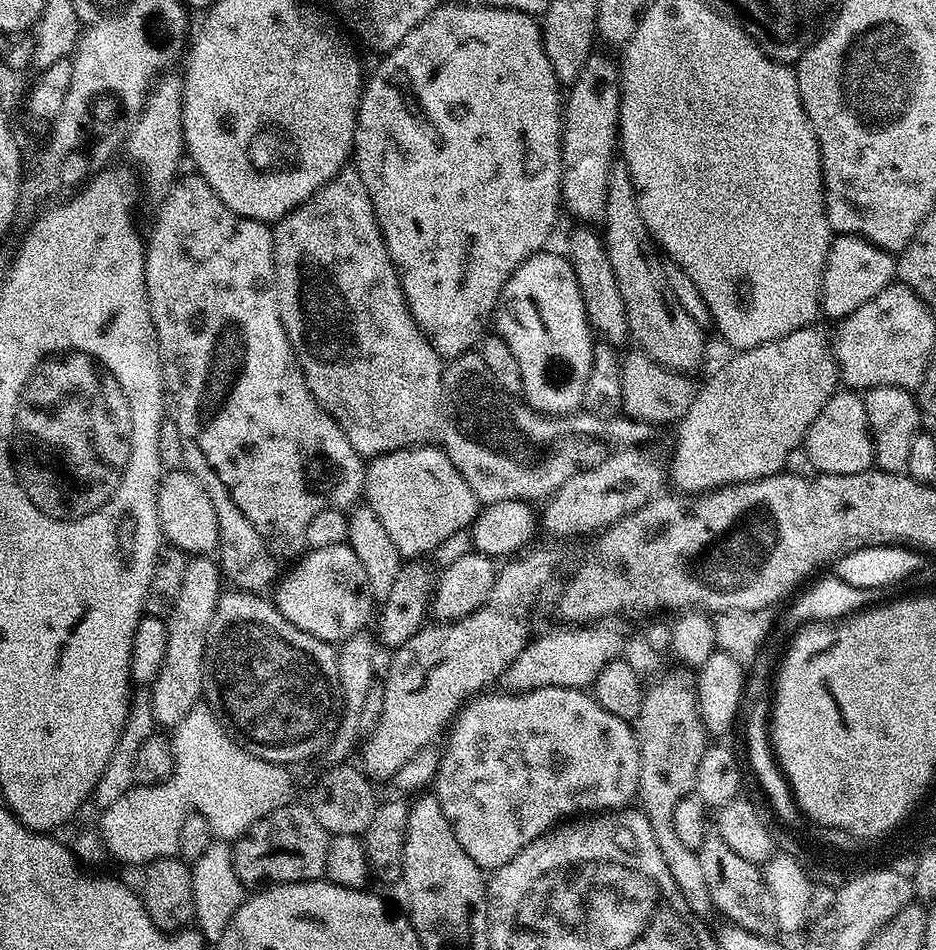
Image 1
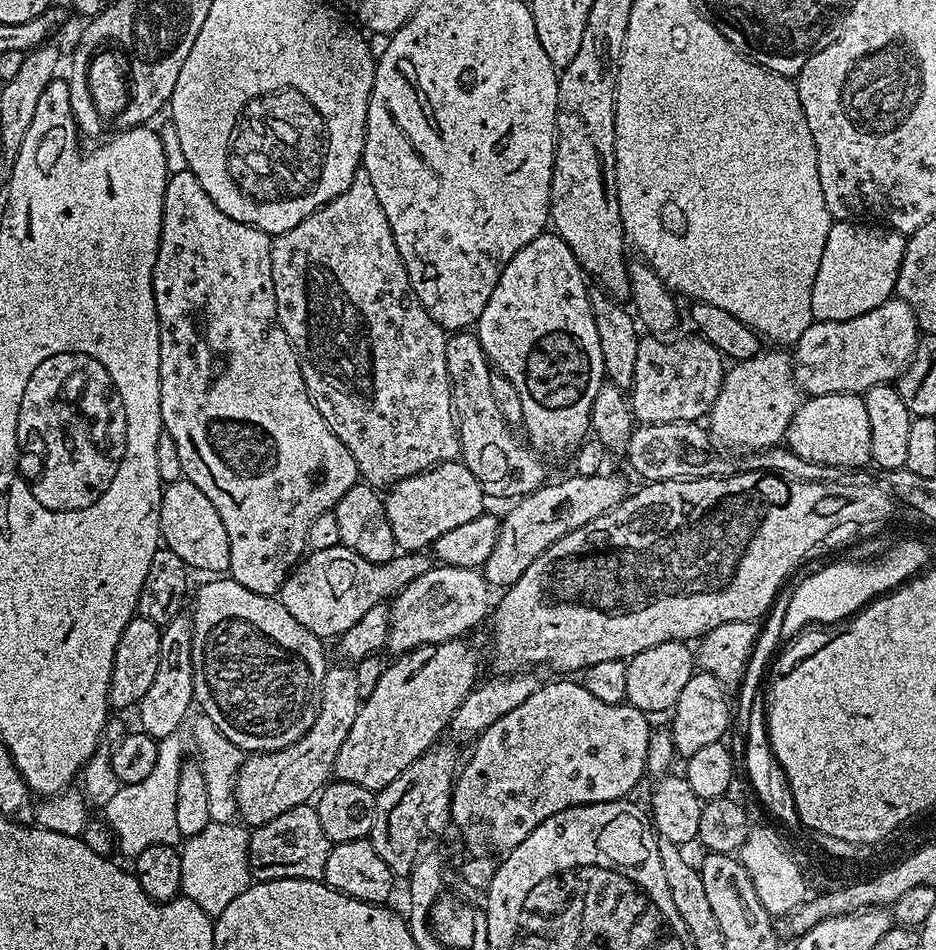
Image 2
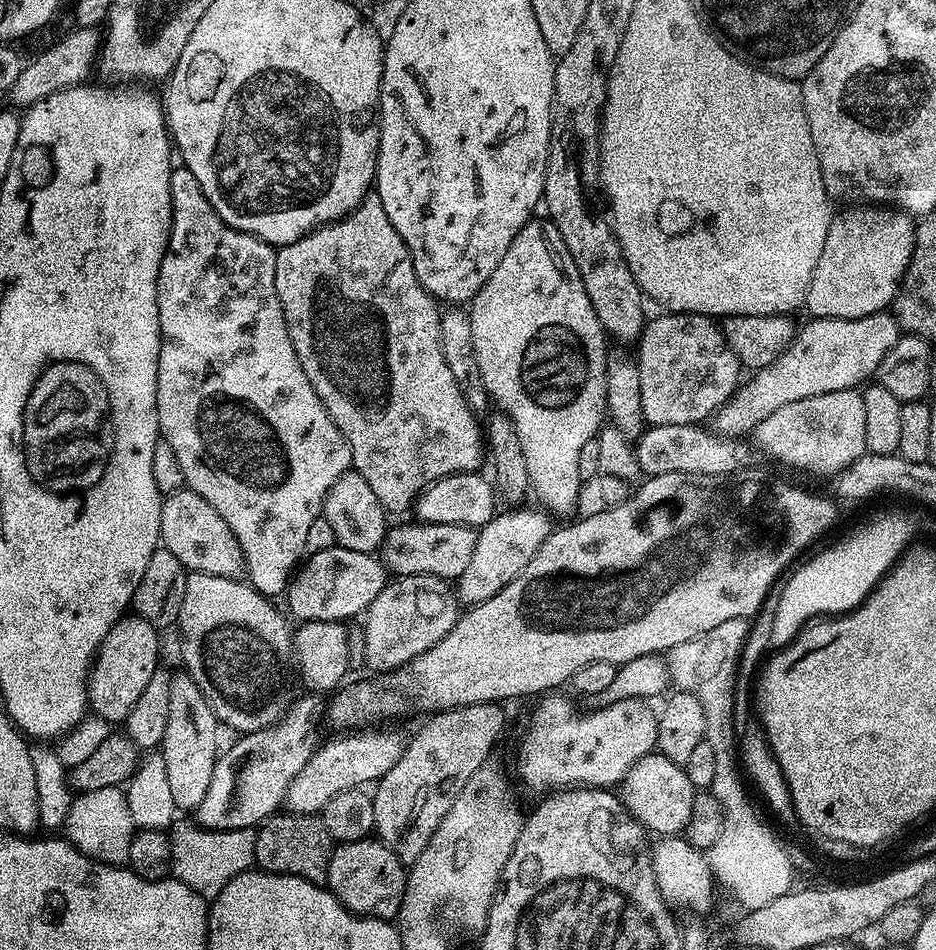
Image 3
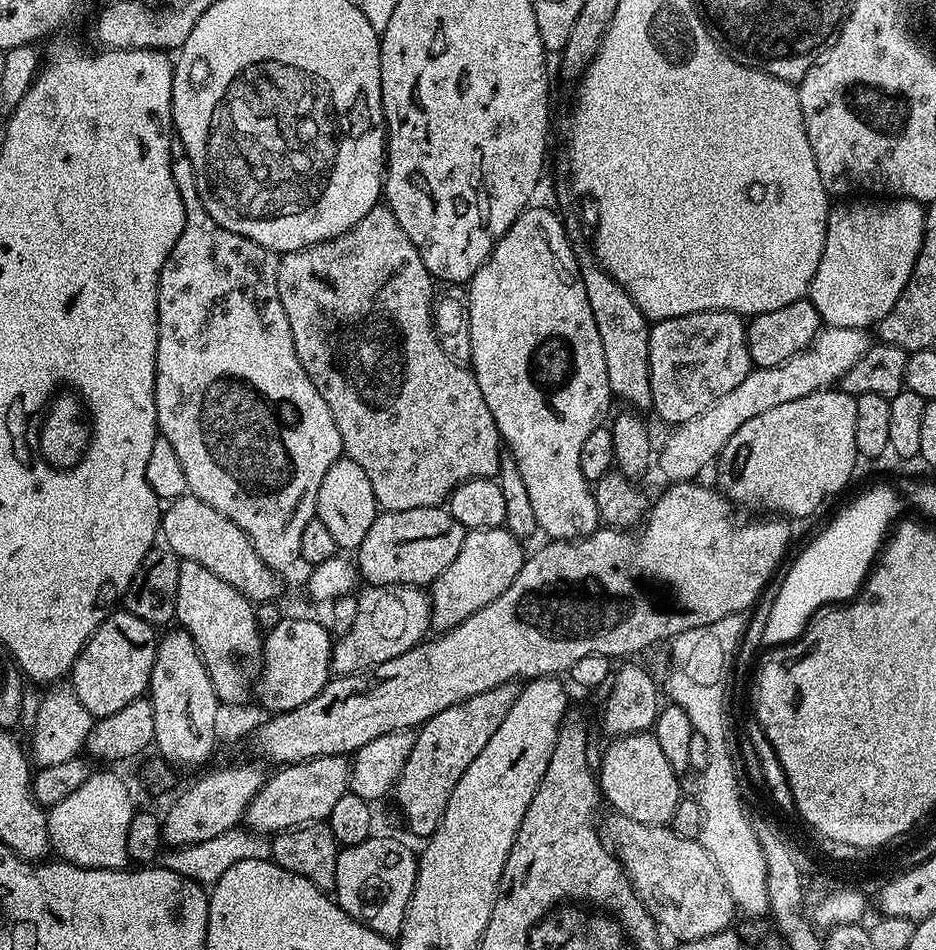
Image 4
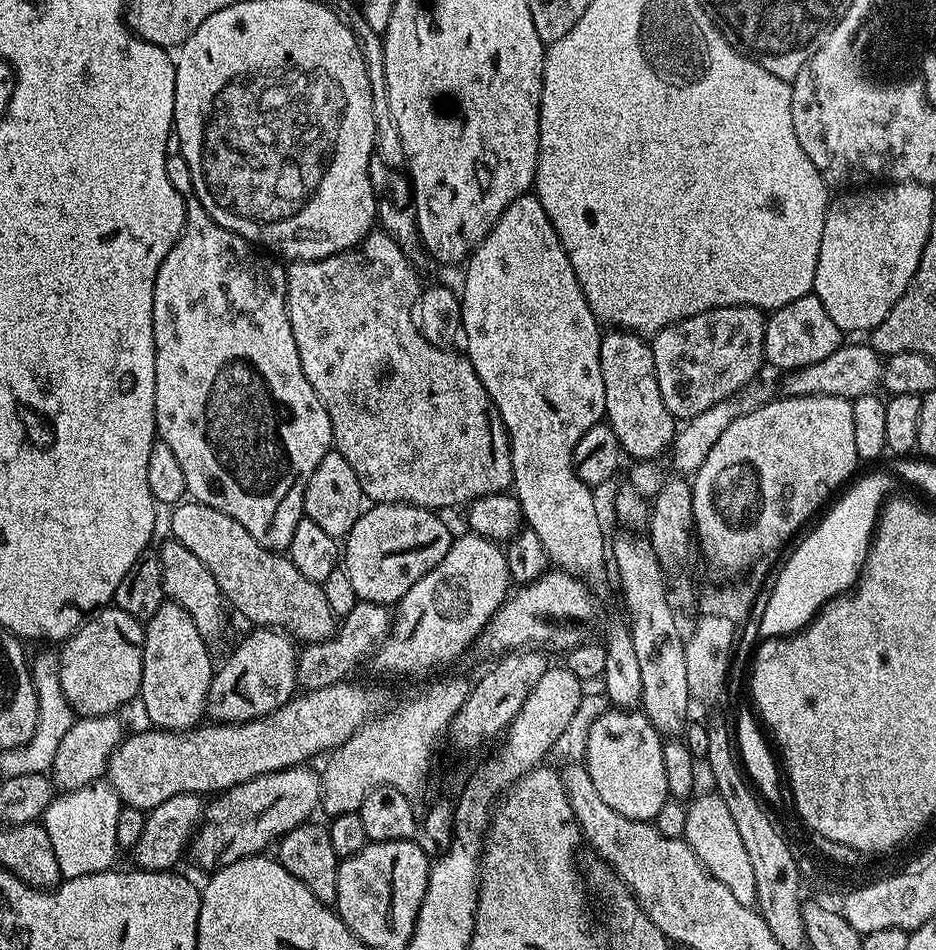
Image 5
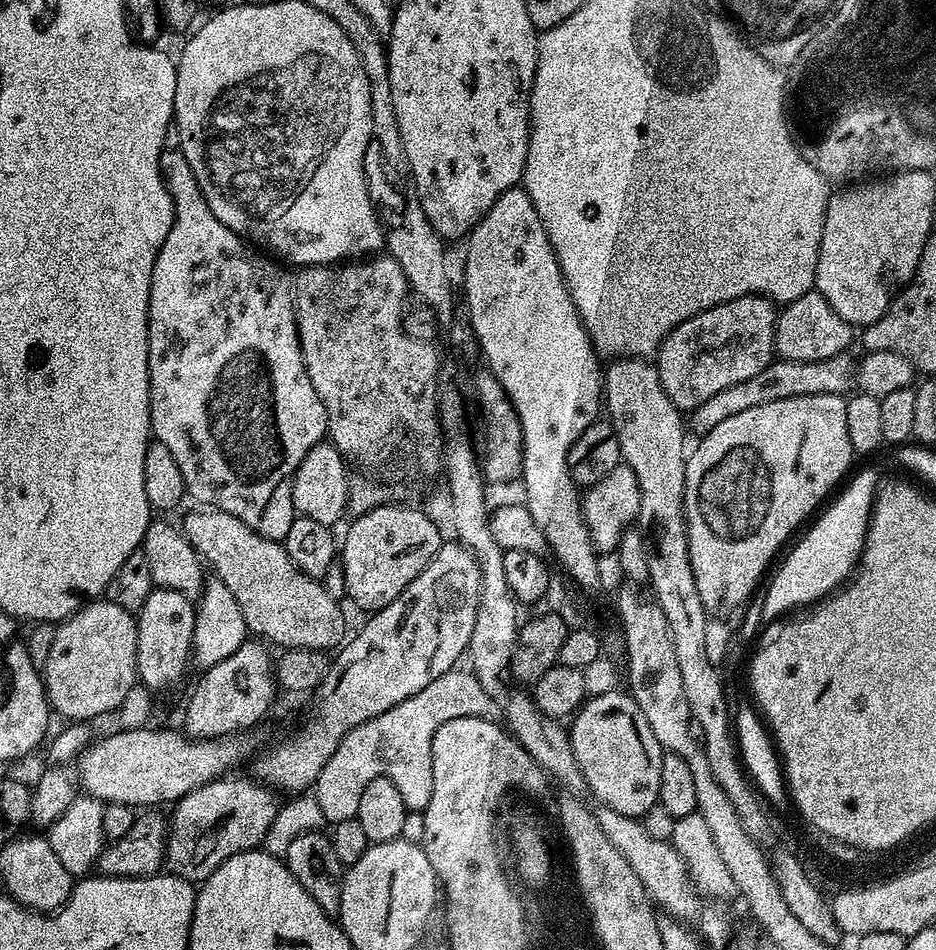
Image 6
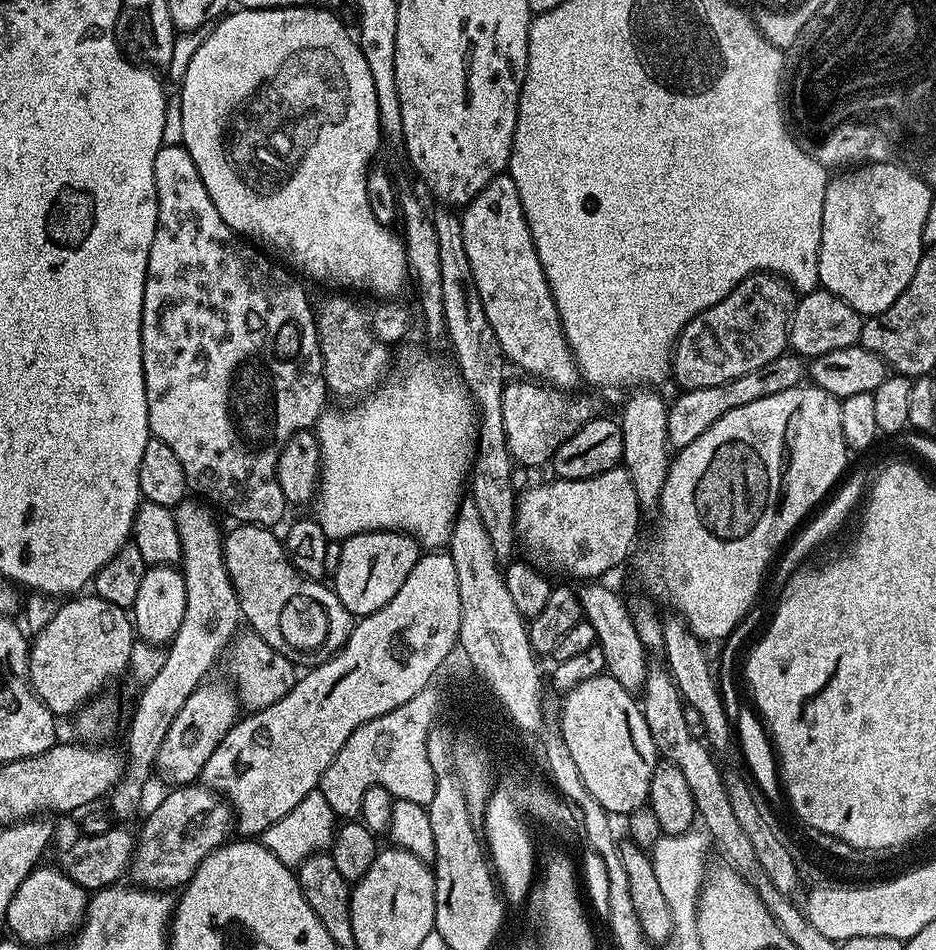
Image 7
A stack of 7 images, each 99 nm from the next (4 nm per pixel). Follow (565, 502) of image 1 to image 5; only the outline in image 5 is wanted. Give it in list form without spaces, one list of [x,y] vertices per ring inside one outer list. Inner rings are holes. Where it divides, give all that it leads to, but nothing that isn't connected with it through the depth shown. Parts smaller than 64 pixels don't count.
[[[467,534],[457,535],[446,558],[434,570],[430,570],[421,580],[414,582],[410,590],[400,599],[390,624],[390,631],[380,641],[374,652],[376,668],[388,676],[424,676],[451,660],[456,660],[471,646],[479,632],[487,629],[492,615],[499,610],[510,592],[510,577],[504,548],[497,541],[484,536]]]

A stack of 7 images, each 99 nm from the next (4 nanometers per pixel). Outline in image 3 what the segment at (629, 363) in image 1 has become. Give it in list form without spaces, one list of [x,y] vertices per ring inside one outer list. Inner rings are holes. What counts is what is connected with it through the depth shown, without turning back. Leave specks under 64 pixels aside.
[[[693,312],[660,314],[647,321],[640,333],[638,347],[635,349],[638,366],[638,382],[642,382],[642,414],[645,425],[686,426],[703,425],[704,419],[715,417],[716,413],[735,396],[741,383],[742,365],[734,350],[726,342],[724,329],[713,317],[699,316]]]

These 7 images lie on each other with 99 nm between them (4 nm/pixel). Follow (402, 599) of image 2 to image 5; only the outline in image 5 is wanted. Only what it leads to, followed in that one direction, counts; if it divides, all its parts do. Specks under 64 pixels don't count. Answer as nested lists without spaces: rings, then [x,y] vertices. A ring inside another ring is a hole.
[[[357,602],[348,616],[343,617],[338,631],[331,640],[319,640],[313,644],[305,643],[296,658],[296,679],[304,690],[325,688],[331,684],[347,681],[348,676],[364,659],[373,655],[374,649],[390,631],[390,612],[383,604]]]

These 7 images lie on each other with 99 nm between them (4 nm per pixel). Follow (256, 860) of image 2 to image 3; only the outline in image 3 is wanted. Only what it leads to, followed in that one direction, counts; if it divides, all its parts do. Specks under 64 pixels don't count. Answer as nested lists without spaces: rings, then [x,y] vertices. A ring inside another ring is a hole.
[[[277,814],[269,816],[263,824],[259,825],[256,833],[255,867],[266,872],[277,872],[279,876],[297,876],[303,880],[309,880],[311,884],[324,886],[328,882],[328,867],[333,847],[332,836],[326,830],[323,819],[319,815]]]

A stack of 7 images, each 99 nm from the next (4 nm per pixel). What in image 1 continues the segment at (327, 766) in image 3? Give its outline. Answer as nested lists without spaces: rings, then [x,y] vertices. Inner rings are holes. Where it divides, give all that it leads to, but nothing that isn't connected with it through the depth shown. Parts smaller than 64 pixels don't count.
[[[540,548],[537,552],[525,551],[515,558],[509,559],[505,568],[501,567],[496,574],[496,581],[488,595],[488,602],[478,610],[474,610],[461,620],[436,622],[415,632],[401,648],[391,653],[392,661],[388,664],[388,673],[382,683],[382,714],[378,722],[367,733],[362,747],[359,749],[359,767],[365,776],[373,781],[391,781],[398,770],[418,754],[423,747],[437,739],[440,732],[451,725],[456,713],[472,699],[479,696],[491,684],[495,685],[500,675],[522,654],[522,650],[530,643],[528,636],[528,619],[532,616],[532,607],[536,604],[536,595],[547,586],[556,572],[556,556],[548,548]]]

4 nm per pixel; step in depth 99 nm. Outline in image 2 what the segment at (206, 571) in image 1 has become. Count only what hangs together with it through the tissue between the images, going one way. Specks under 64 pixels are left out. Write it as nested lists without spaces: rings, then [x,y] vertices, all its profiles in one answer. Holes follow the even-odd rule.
[[[181,614],[163,625],[160,633],[160,657],[158,674],[154,674],[154,683],[140,699],[139,731],[150,734],[158,742],[168,735],[181,731],[180,723],[189,719],[188,711],[194,708],[194,658],[192,657],[192,617]]]

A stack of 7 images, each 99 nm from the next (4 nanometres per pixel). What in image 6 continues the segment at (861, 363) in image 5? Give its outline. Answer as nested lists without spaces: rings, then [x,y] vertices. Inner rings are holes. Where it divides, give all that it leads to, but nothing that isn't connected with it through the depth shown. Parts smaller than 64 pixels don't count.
[[[848,352],[838,354],[834,358],[815,360],[814,362],[798,362],[797,360],[773,359],[754,378],[746,378],[746,382],[738,382],[738,386],[726,386],[726,390],[718,390],[714,398],[706,398],[702,406],[693,408],[690,413],[690,424],[703,434],[714,430],[718,422],[726,422],[726,418],[734,418],[734,414],[742,414],[742,410],[750,410],[754,406],[762,406],[766,402],[774,402],[782,398],[798,398],[810,394],[834,394],[839,396],[853,387],[856,378],[855,359],[851,360]]]

